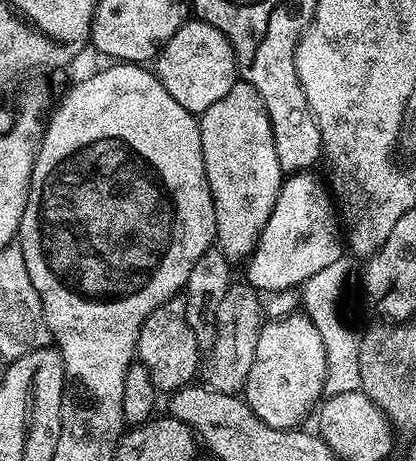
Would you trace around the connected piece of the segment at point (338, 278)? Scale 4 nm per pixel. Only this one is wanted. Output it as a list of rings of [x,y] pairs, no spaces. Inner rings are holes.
[[[342,254],[335,262],[302,285],[300,289],[301,308],[323,339],[324,354],[327,358],[327,374],[324,378],[323,392],[326,397],[335,394],[358,392],[361,389],[362,378],[359,369],[360,339],[345,322],[341,314],[341,300],[345,290],[347,276],[354,270],[356,259],[349,254]]]

